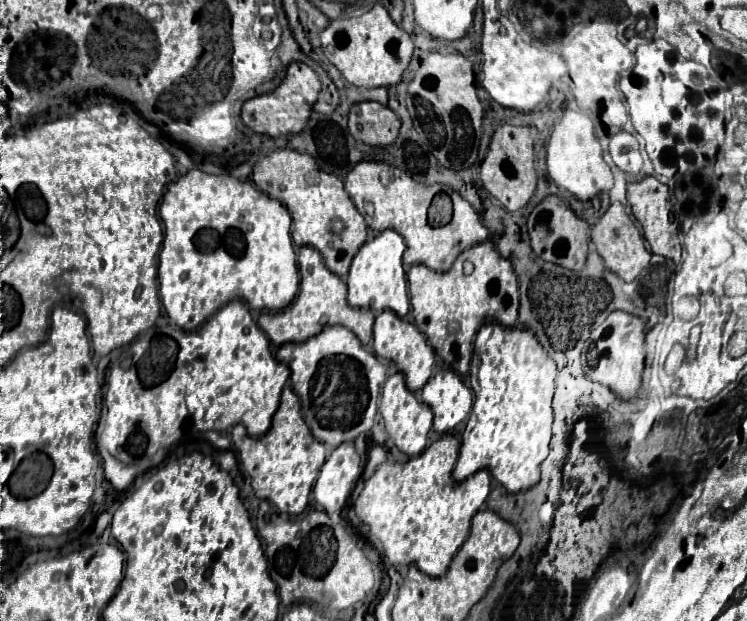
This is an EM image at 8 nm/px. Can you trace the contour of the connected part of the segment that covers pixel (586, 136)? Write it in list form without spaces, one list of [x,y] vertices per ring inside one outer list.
[[[576,108],[576,110],[566,110],[552,126],[550,138],[546,142],[546,166],[552,182],[560,188],[566,188],[580,200],[590,200],[598,192],[610,192],[614,186],[614,176],[610,166],[604,160],[604,150],[598,144],[594,136],[594,126],[590,116]]]

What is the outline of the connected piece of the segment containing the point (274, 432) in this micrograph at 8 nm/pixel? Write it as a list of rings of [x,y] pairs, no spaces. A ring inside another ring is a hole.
[[[292,388],[282,390],[280,406],[272,418],[270,430],[264,436],[252,438],[242,424],[236,424],[232,428],[232,440],[236,444],[242,468],[252,478],[254,494],[262,500],[270,500],[280,512],[300,514],[308,504],[312,484],[318,478],[320,466],[324,464],[326,448],[322,442],[314,442],[314,436],[300,414],[298,396],[292,392]]]

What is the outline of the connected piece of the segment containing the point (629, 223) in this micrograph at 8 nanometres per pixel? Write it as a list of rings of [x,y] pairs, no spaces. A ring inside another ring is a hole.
[[[612,202],[610,208],[604,212],[604,216],[600,216],[594,226],[590,226],[590,236],[592,236],[592,242],[596,244],[598,254],[604,258],[606,266],[626,282],[636,280],[636,276],[642,272],[642,268],[646,268],[650,264],[650,252],[646,250],[644,240],[642,240],[638,228],[634,226],[632,216],[628,214],[626,206],[620,202]]]

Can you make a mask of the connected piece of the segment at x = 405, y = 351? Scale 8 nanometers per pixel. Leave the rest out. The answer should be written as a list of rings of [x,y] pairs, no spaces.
[[[390,310],[380,312],[376,316],[374,322],[374,340],[372,340],[372,348],[376,354],[380,354],[382,358],[388,358],[396,364],[396,368],[404,374],[406,378],[406,386],[410,390],[420,390],[428,378],[432,376],[432,366],[434,366],[434,350],[428,344],[428,338],[424,332],[420,332],[416,328],[416,324],[402,320],[398,314],[392,314]]]

